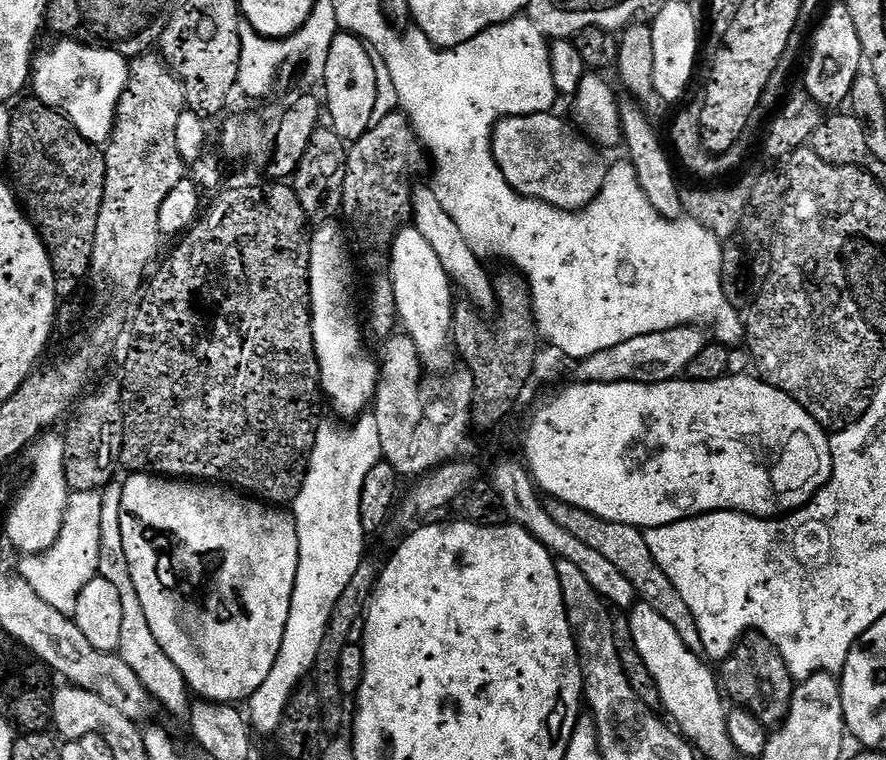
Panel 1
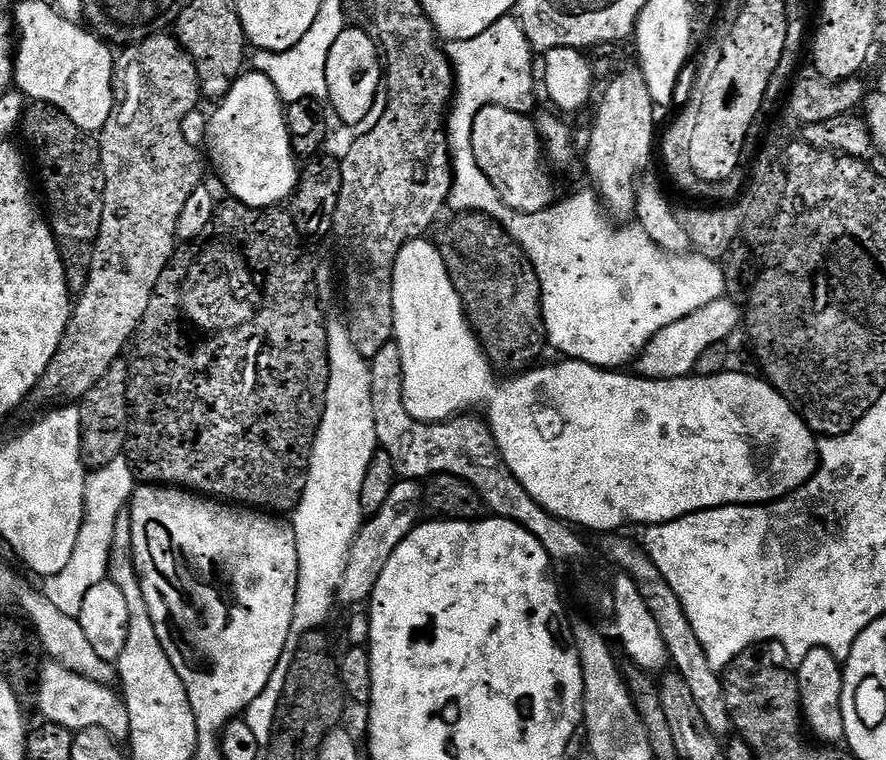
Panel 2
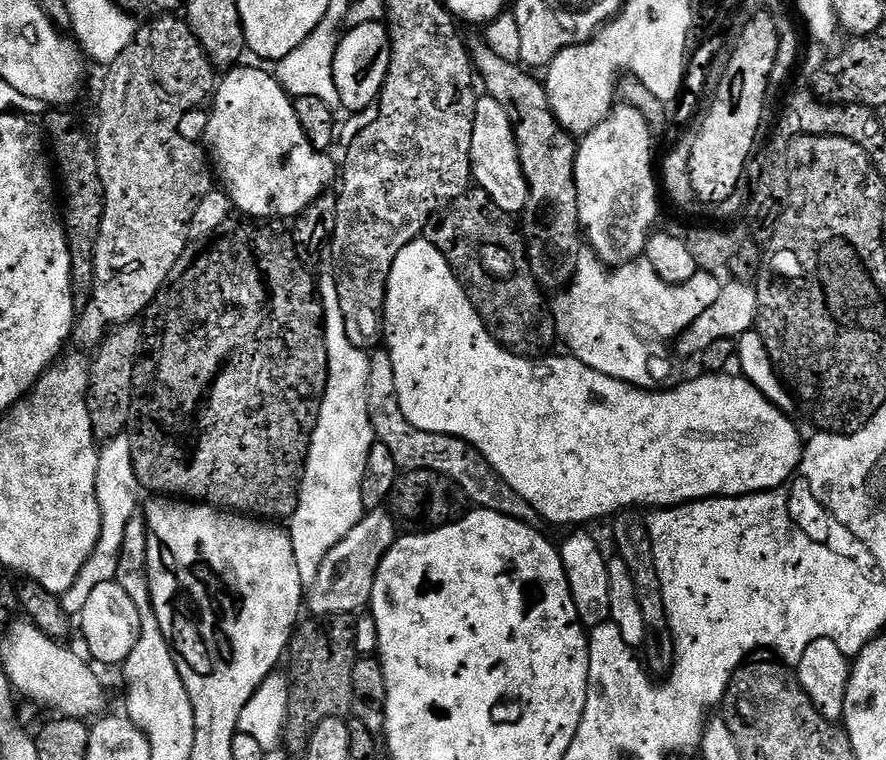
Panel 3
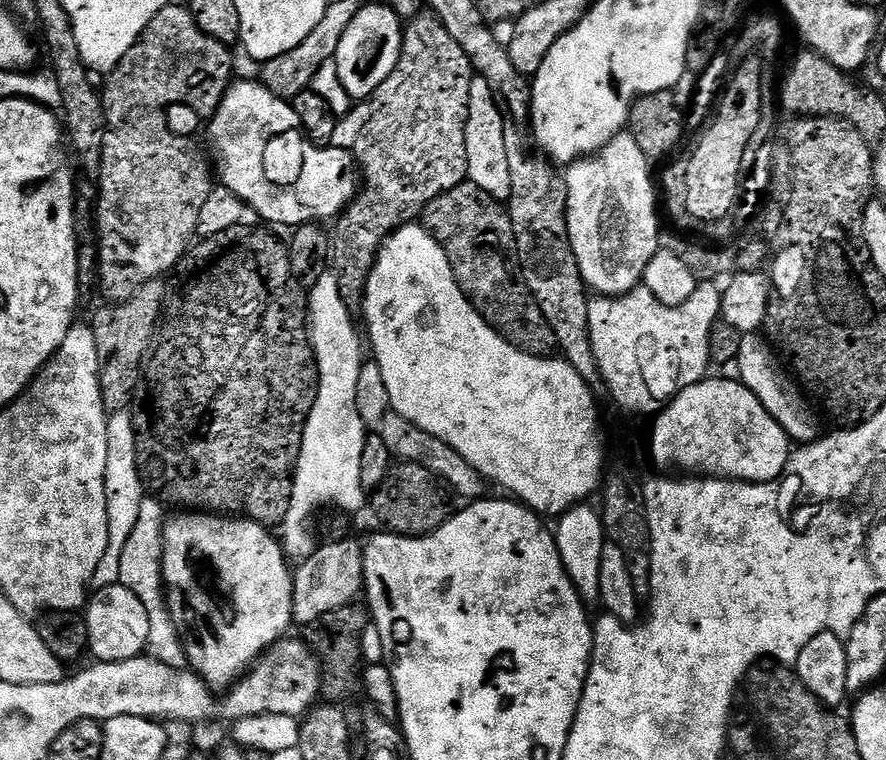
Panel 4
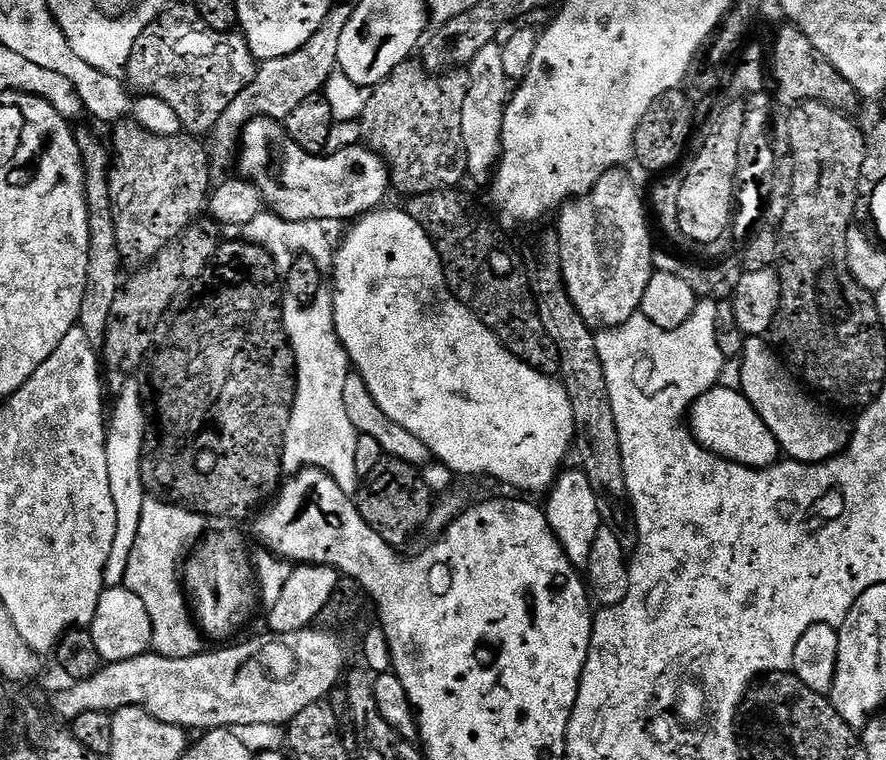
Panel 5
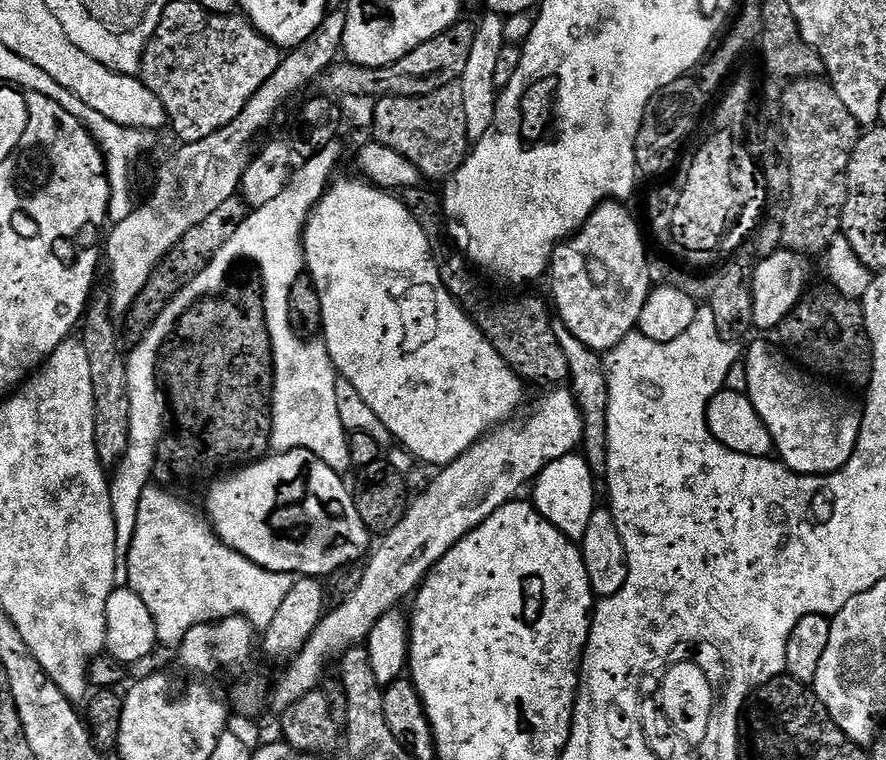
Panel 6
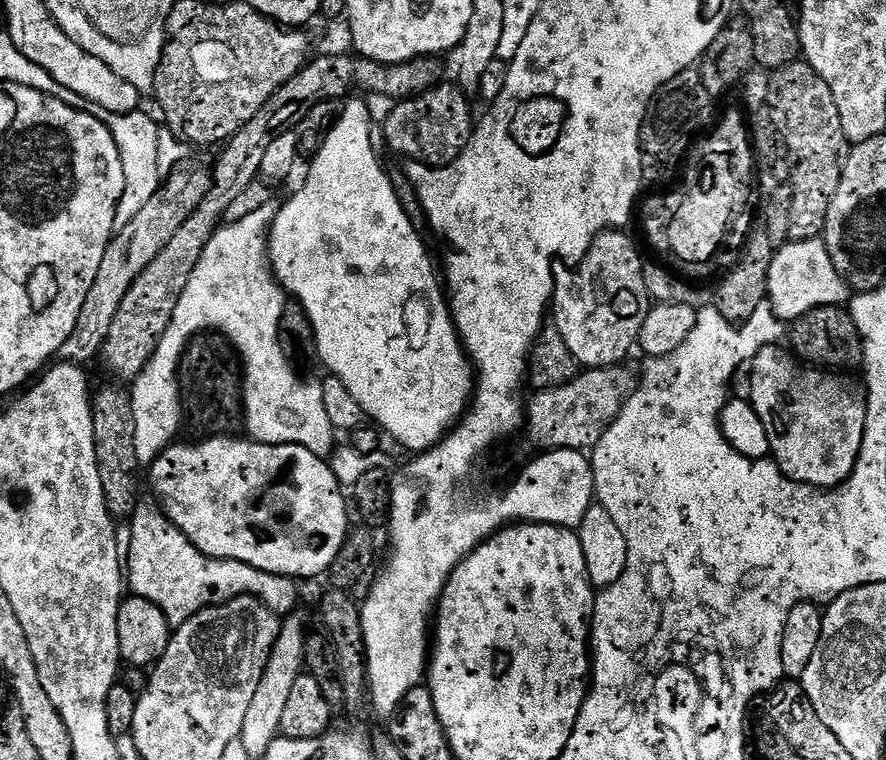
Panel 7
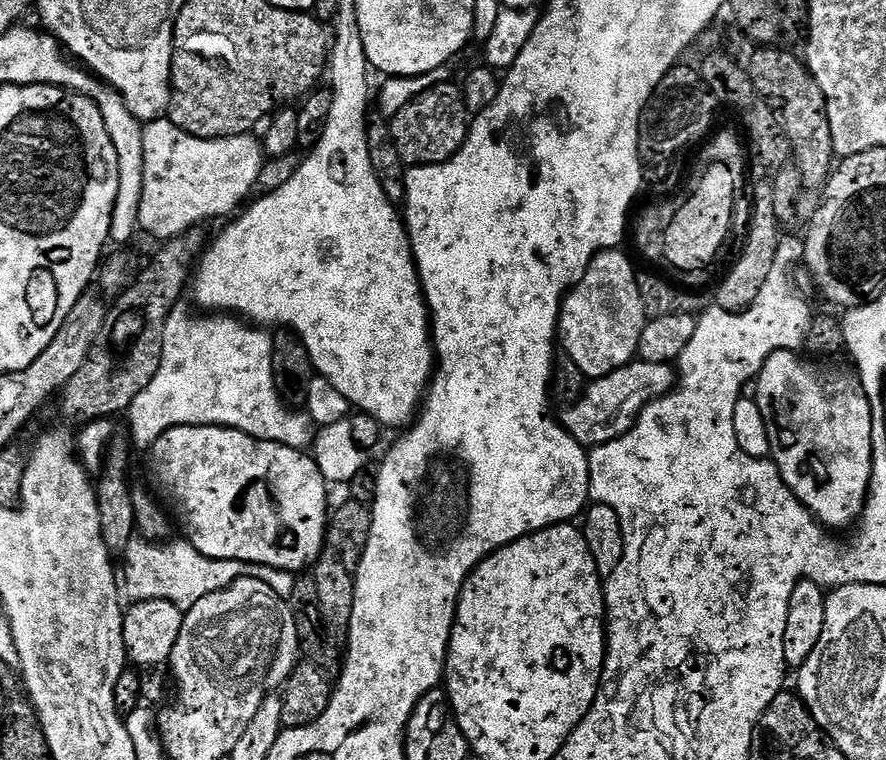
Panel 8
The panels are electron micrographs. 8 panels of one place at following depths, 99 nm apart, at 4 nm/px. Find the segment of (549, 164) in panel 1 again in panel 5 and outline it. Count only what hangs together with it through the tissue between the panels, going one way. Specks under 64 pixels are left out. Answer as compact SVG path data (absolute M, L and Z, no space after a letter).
M499 43L486 46L474 57L474 62L468 65L468 93L466 94L466 106L462 106L462 138L466 146L466 158L468 159L468 176L471 179L487 181L496 171L496 165L502 155L500 151L500 139L502 138L502 122L504 110L508 107L510 99L510 81L506 70L502 70L502 47Z

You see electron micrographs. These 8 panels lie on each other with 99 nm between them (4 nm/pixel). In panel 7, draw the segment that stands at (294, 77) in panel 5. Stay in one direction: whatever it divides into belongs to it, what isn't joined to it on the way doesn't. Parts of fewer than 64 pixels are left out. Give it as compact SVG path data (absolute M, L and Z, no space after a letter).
M177 167L173 171L177 172L169 180L167 177L163 181L154 198L146 202L146 206L135 219L123 225L113 235L102 258L102 266L98 270L94 286L88 292L86 302L80 311L72 339L68 340L62 349L63 355L66 354L65 357L71 363L84 366L94 356L101 355L104 337L110 330L110 322L114 322L114 314L118 314L118 306L122 306L122 298L126 298L132 283L140 277L142 270L146 270L146 266L150 266L150 262L154 262L154 258L158 258L158 254L162 254L166 242L170 242L170 238L178 234L182 224L198 210L198 206L206 198L212 186L211 171L191 172L184 167Z

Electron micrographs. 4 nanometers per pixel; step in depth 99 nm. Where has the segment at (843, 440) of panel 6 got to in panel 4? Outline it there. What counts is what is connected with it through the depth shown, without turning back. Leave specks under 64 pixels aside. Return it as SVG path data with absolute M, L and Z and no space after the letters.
M742 335L742 350L738 350L738 358L734 364L735 367L740 367L740 373L738 373L740 383L755 394L758 402L766 406L766 410L770 410L770 418L774 418L774 422L778 422L778 426L786 430L789 441L803 446L820 439L821 417L819 415L816 417L812 413L813 405L806 399L805 393L790 379L789 373L782 367L781 361L774 355L773 349L763 335Z

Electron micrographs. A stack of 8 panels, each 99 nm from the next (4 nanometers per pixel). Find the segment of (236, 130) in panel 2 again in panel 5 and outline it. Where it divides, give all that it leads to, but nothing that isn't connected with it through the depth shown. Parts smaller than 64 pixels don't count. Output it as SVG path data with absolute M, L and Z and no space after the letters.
M259 116L244 125L244 131L238 139L238 168L243 179L251 180L264 196L264 203L277 216L283 220L332 220L355 221L357 218L373 211L376 204L384 196L384 191L390 188L390 173L388 165L367 146L359 143L346 150L338 150L331 154L313 154L302 150L297 144L283 142L280 144L279 136L282 132L278 129L277 121L269 120L266 116Z

